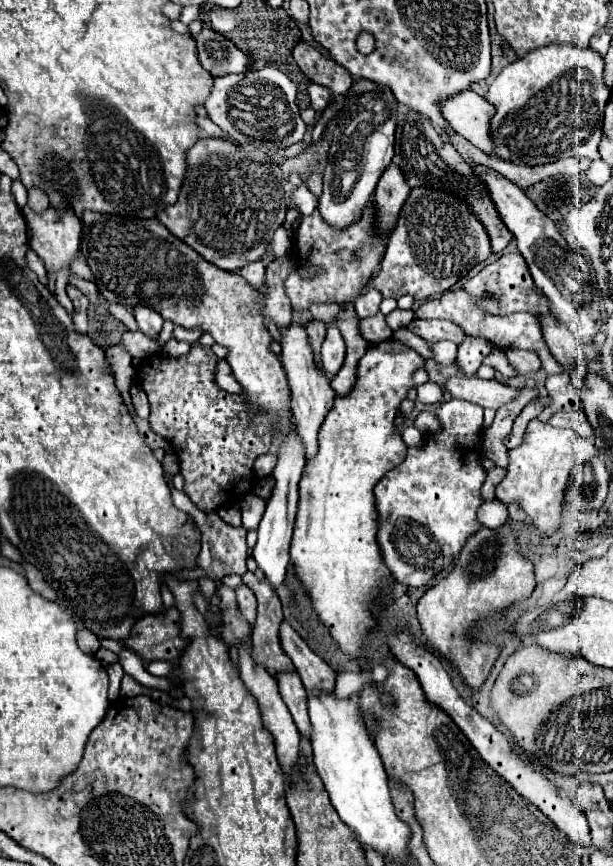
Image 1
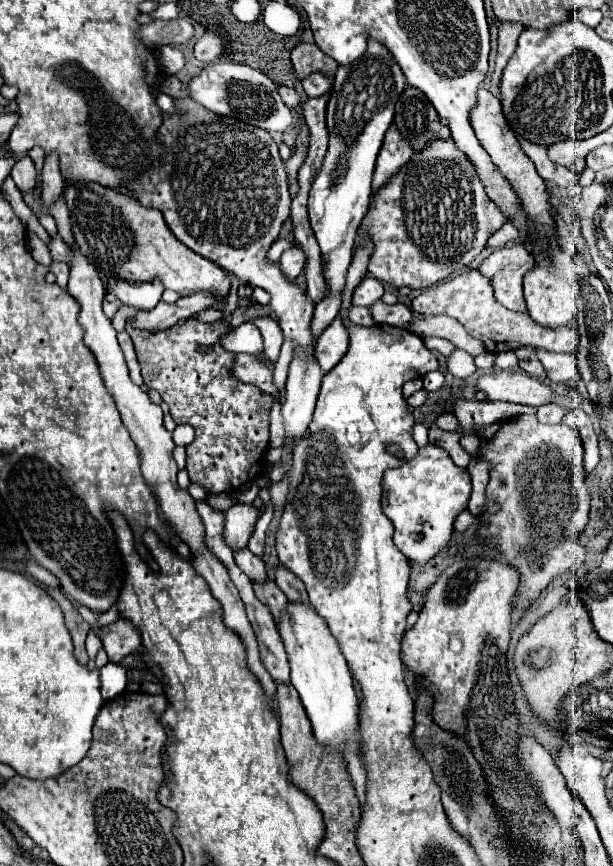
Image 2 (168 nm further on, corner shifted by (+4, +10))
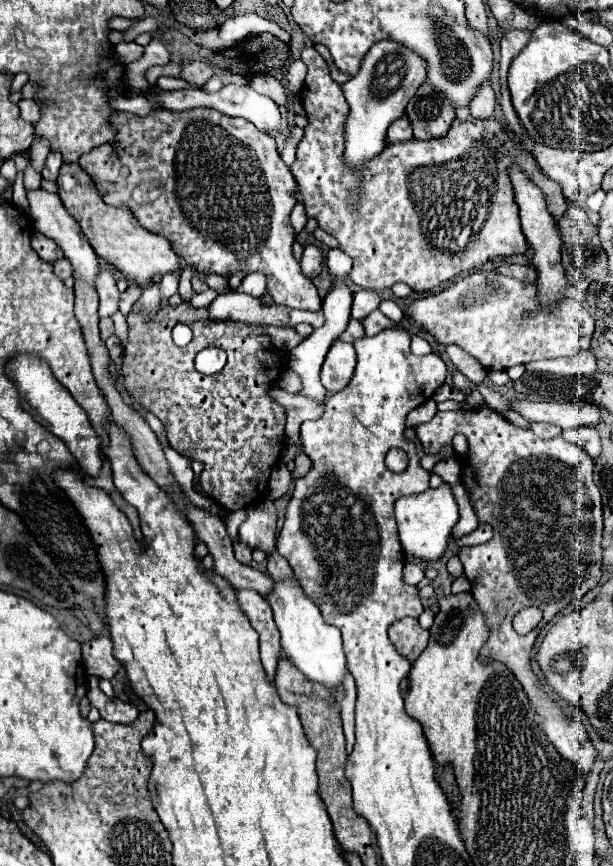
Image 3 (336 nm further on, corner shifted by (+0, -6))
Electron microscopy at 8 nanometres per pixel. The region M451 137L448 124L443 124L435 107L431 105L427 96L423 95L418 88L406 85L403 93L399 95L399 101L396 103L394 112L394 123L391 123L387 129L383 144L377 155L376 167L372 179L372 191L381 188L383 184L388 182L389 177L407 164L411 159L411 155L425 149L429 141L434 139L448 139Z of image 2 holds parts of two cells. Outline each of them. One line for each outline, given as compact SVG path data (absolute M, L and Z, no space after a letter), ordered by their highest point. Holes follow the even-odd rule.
M406 85L399 95L394 112L394 125L411 144L414 153L425 149L429 141L451 137L448 124L443 124L435 107L418 88Z
M391 123L377 155L372 179L372 191L376 191L388 182L389 177L405 166L413 154L411 144L400 135L394 123Z

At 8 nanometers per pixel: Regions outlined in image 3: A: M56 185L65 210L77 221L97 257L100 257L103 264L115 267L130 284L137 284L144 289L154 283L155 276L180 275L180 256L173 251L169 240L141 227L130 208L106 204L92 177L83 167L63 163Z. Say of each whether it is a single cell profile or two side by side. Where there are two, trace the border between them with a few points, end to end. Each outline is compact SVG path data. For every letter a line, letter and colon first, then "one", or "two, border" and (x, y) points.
A: one

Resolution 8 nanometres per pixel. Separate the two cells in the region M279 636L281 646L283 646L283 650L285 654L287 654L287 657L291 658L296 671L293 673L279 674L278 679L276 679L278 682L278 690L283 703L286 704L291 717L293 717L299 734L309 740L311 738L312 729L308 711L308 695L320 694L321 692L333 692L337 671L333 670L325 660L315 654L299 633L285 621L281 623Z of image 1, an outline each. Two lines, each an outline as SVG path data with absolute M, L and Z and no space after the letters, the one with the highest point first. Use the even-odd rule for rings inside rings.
M285 621L281 623L279 636L281 646L283 646L287 657L291 658L293 665L295 665L306 694L333 692L337 671L315 654L299 633Z
M297 671L280 673L276 681L278 682L281 699L289 709L299 734L309 740L312 729L308 711L308 694L306 694L299 674L297 674Z

